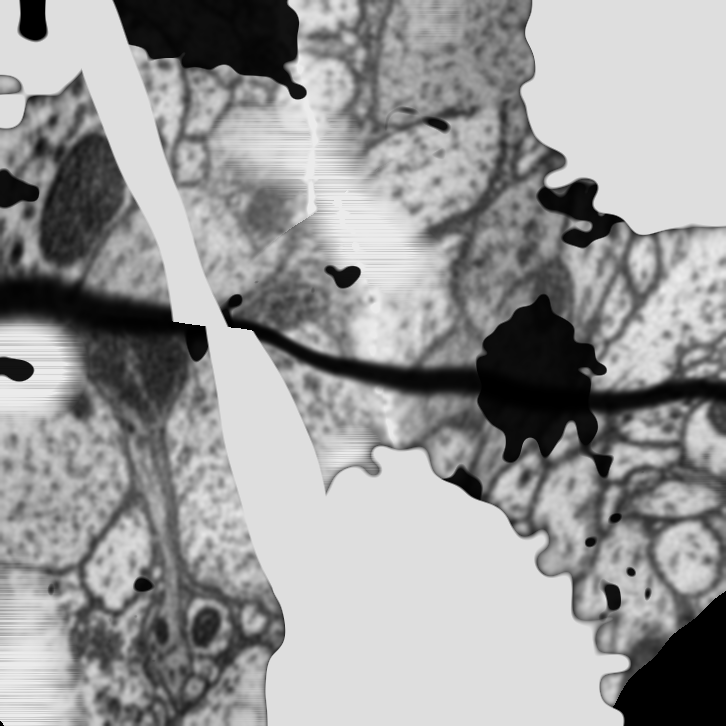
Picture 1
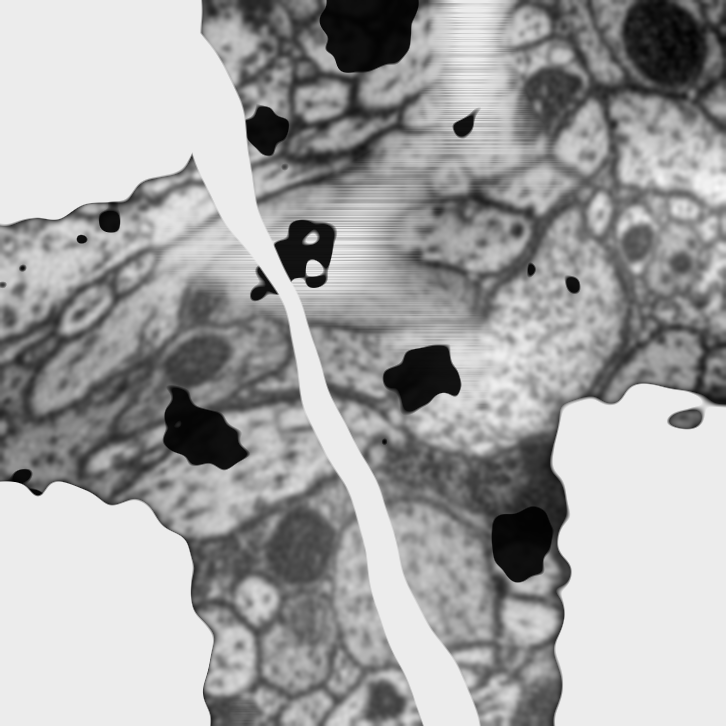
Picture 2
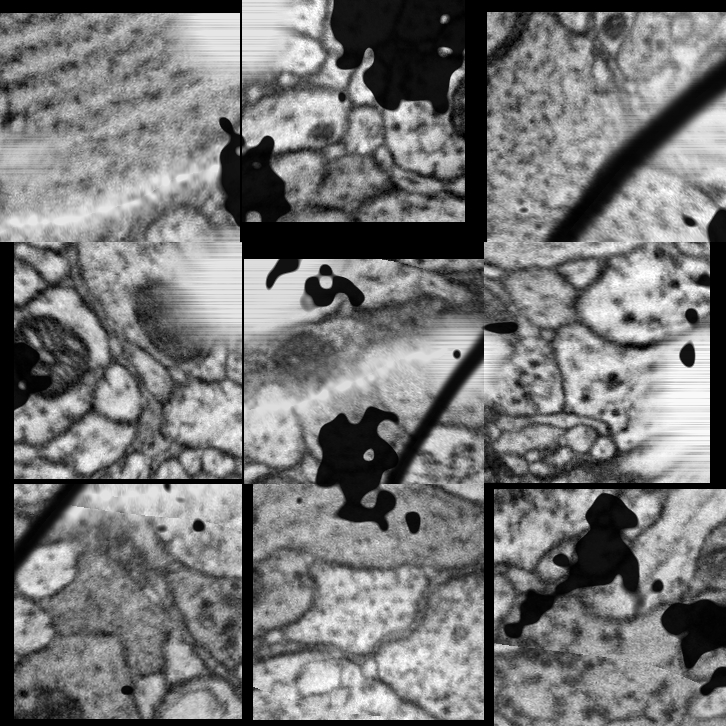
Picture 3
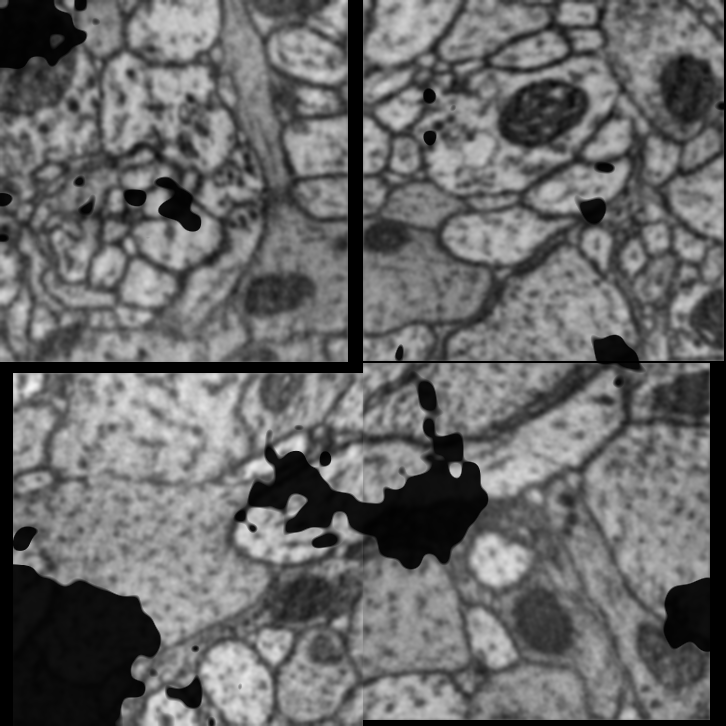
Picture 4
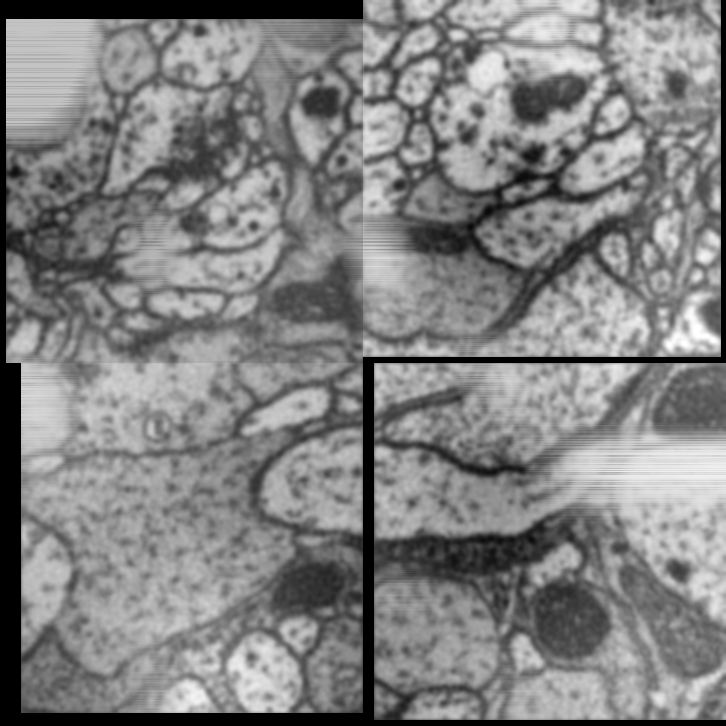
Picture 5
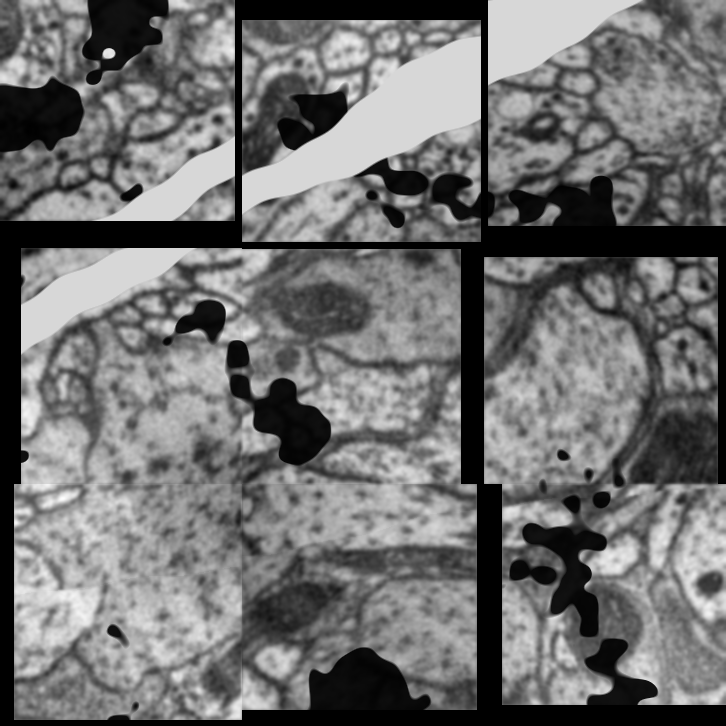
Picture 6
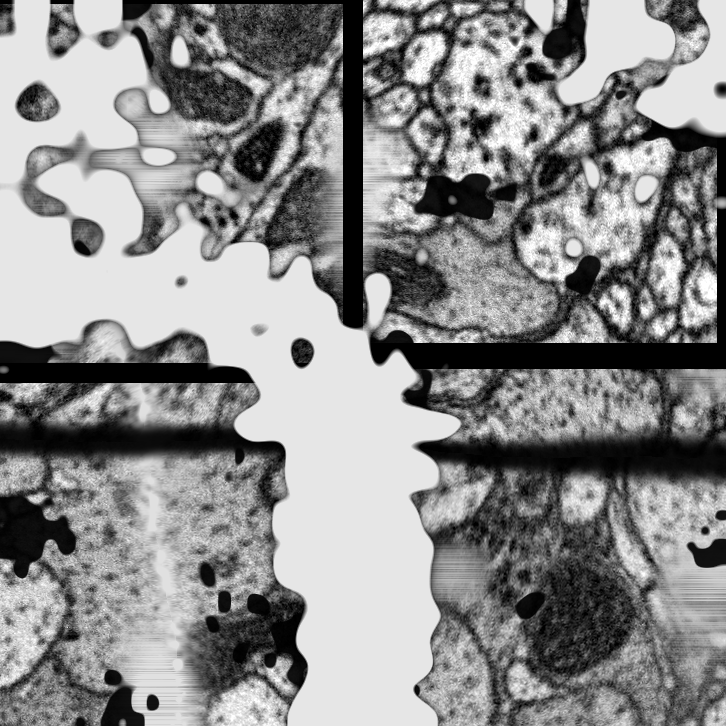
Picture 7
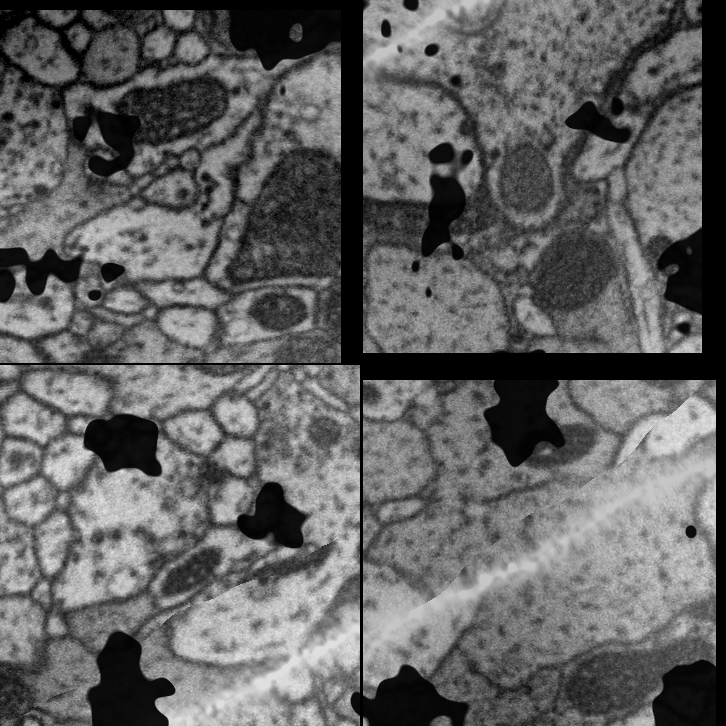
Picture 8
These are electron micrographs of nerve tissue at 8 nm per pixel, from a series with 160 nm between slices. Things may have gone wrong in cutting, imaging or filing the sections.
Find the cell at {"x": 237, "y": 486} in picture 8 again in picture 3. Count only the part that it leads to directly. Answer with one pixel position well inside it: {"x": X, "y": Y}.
{"x": 120, "y": 398}

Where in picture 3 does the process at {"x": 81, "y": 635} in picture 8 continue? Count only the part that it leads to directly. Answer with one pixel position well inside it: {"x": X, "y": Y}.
{"x": 351, "y": 182}

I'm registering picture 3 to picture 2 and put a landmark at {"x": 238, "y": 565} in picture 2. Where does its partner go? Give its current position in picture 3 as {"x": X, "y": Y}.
{"x": 254, "y": 355}

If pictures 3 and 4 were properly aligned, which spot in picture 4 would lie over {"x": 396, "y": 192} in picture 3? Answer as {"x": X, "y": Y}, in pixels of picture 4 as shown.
{"x": 442, "y": 204}

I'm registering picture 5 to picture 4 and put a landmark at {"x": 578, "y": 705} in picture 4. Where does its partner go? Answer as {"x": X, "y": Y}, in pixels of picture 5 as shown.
{"x": 603, "y": 687}

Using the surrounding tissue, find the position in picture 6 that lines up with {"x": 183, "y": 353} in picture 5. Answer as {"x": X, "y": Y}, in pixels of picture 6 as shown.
{"x": 187, "y": 357}

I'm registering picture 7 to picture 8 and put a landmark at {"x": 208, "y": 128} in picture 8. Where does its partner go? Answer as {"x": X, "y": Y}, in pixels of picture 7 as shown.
{"x": 233, "y": 127}

